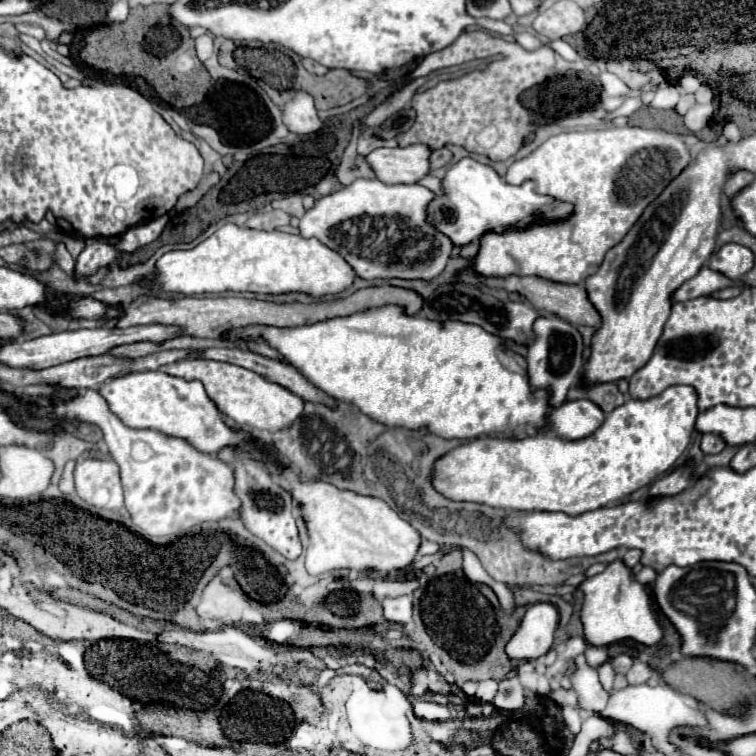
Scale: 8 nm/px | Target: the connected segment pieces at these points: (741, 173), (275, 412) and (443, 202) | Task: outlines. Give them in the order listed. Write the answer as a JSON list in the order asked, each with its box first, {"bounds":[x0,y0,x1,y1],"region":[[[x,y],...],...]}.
[{"bounds":[724,169,754,197],"region":[[[738,169],[738,171],[732,171],[728,175],[728,181],[724,185],[724,191],[728,197],[734,197],[734,193],[738,193],[738,189],[746,187],[750,181],[754,179],[754,173],[746,171],[746,169]]]},{"bounds":[162,359,304,431],"region":[[[184,359],[172,365],[162,367],[168,375],[182,377],[182,379],[198,379],[202,381],[208,397],[216,403],[218,411],[222,415],[228,415],[234,419],[240,427],[250,427],[258,431],[282,431],[290,429],[296,419],[304,411],[304,399],[288,391],[286,387],[272,383],[264,379],[262,375],[248,371],[244,367],[232,365],[232,363],[220,363],[220,361],[208,361],[208,359]]]},{"bounds":[428,157,574,247],"region":[[[464,157],[450,165],[442,179],[442,195],[436,195],[428,209],[428,223],[444,233],[452,245],[462,247],[478,241],[488,231],[504,233],[506,229],[526,229],[534,223],[568,221],[574,213],[574,205],[558,201],[550,195],[540,195],[534,189],[534,181],[524,181],[522,185],[506,183],[490,165],[478,163],[472,157]]]}]

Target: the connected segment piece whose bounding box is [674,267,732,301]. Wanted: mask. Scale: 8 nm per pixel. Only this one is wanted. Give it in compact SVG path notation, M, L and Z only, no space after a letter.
M702 267L692 279L688 279L686 283L680 285L680 289L674 293L674 301L696 299L702 295L710 295L714 291L726 289L730 285L732 285L732 281L726 275L722 275L710 267Z

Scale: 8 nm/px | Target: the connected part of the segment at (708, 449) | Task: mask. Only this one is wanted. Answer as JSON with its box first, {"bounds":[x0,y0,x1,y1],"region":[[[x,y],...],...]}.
{"bounds":[700,433,726,453],"region":[[[706,433],[702,437],[700,447],[702,447],[704,453],[720,453],[726,447],[726,441],[720,435],[716,435],[716,433]]]}

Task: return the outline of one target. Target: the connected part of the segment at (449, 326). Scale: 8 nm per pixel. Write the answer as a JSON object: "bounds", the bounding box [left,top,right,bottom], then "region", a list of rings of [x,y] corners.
{"bounds":[222,305,602,441],"region":[[[382,305],[366,311],[358,311],[346,317],[334,317],[312,325],[298,327],[270,327],[248,325],[240,329],[224,331],[222,337],[228,343],[242,345],[246,341],[264,339],[280,357],[298,369],[314,387],[322,389],[336,401],[356,405],[370,419],[386,427],[404,427],[408,431],[428,431],[442,439],[476,439],[476,437],[510,437],[524,439],[530,431],[548,427],[554,435],[576,441],[594,433],[602,421],[602,409],[588,401],[564,401],[558,407],[548,403],[548,389],[530,391],[526,359],[510,351],[502,337],[484,331],[480,325],[462,321],[434,321],[418,315],[408,315],[400,305]]]}

